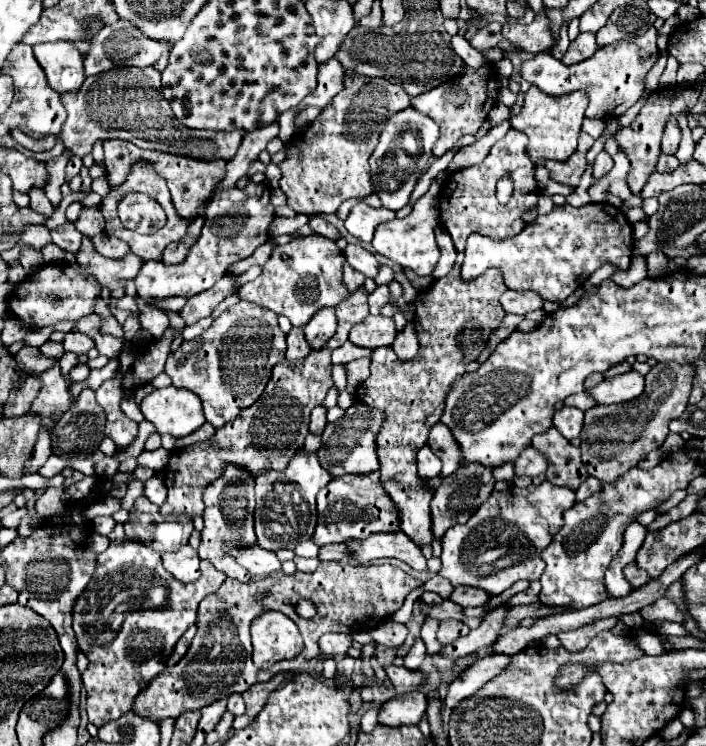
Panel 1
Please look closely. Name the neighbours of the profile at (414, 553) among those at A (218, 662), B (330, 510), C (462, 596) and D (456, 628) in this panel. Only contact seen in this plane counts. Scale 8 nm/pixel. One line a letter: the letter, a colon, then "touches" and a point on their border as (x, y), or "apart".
A: touches (357, 564)
B: touches (371, 535)
C: apart
D: apart

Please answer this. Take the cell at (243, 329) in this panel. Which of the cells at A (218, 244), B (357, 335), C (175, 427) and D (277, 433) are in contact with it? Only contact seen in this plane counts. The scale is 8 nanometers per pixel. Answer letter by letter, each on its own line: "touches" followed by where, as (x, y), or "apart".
A: apart
B: apart
C: touches (196, 395)
D: touches (264, 388)

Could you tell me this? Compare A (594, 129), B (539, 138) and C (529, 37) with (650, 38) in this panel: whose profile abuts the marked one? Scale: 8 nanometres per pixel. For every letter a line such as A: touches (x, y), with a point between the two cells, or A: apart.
A: touches (594, 118)
B: touches (565, 93)
C: touches (542, 51)

